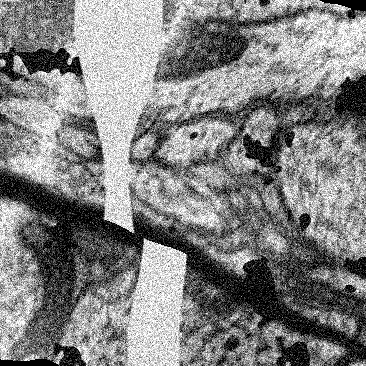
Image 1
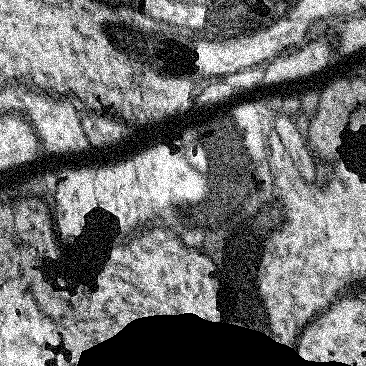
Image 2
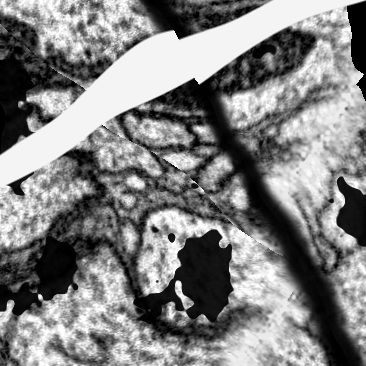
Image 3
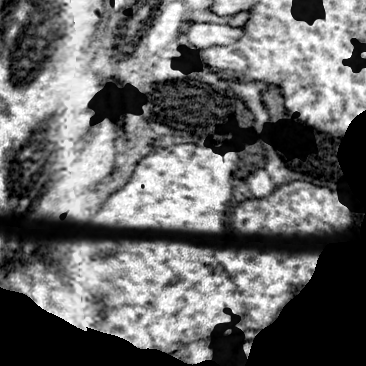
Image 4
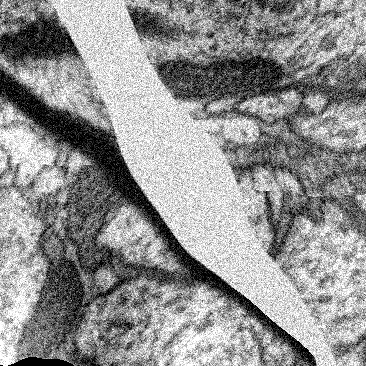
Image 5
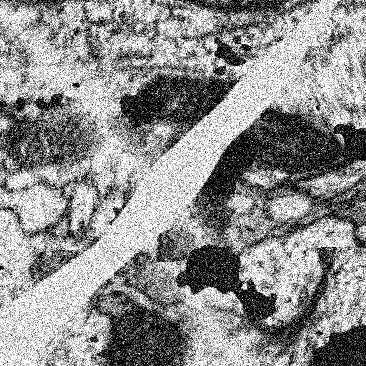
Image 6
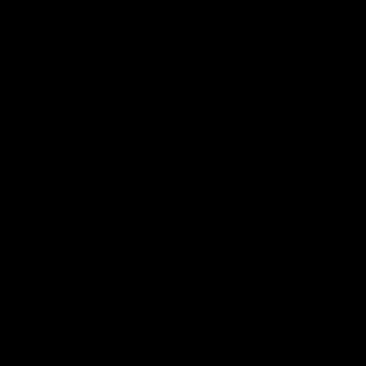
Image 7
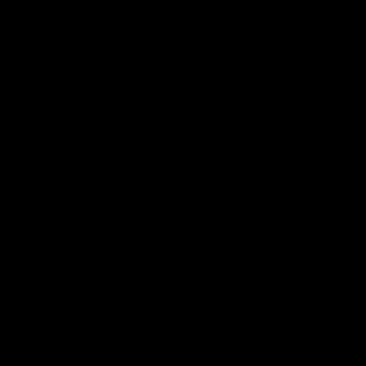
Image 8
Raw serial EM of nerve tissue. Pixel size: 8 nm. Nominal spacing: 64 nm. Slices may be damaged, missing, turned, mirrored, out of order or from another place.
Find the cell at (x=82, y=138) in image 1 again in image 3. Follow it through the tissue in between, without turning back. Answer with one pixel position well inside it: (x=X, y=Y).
(x=212, y=177)

